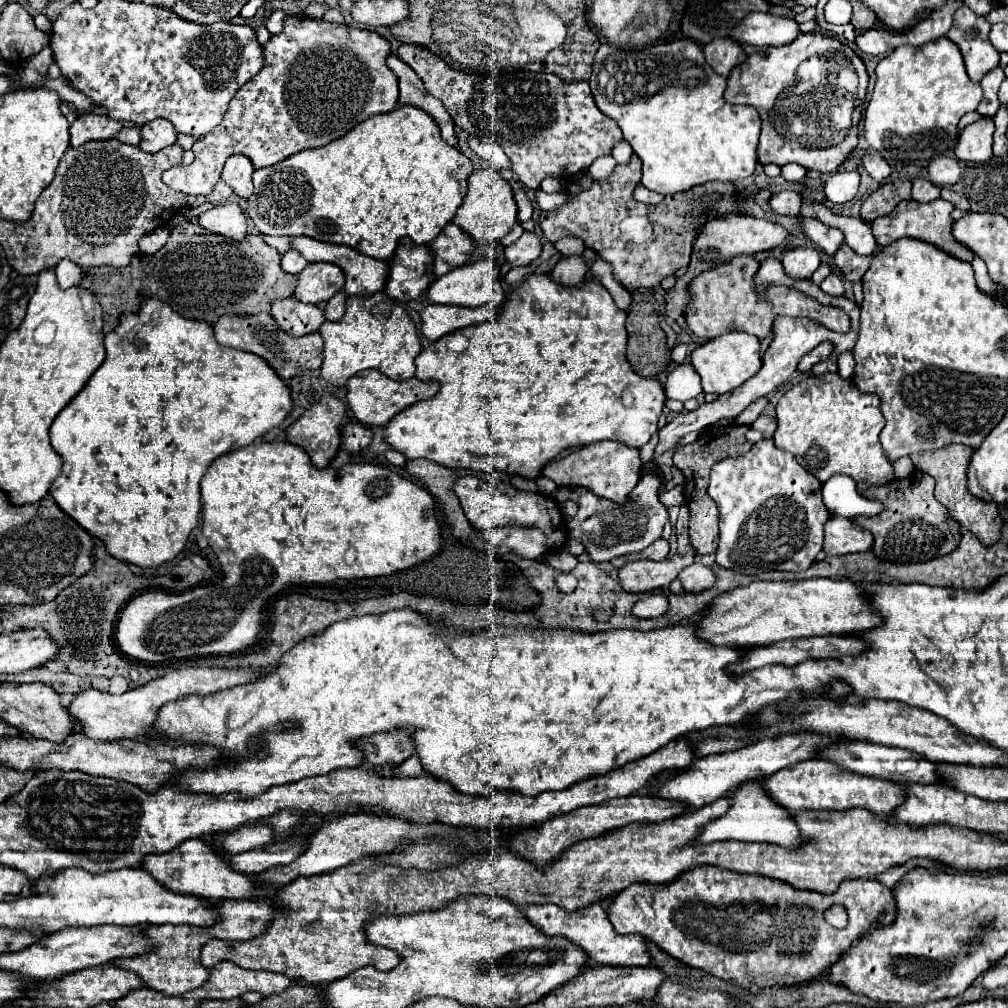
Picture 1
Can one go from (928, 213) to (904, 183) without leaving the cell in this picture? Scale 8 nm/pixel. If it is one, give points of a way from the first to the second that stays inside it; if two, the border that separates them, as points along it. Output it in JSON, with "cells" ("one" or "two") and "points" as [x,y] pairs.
{"cells":"two","points":[[871,225],[877,218],[893,212],[899,202],[912,199]]}

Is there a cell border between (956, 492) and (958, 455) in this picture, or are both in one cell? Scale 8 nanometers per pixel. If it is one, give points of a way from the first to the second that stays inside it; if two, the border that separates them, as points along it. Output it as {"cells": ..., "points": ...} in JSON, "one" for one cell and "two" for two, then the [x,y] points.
{"cells":"one","points":[[953,474]]}

